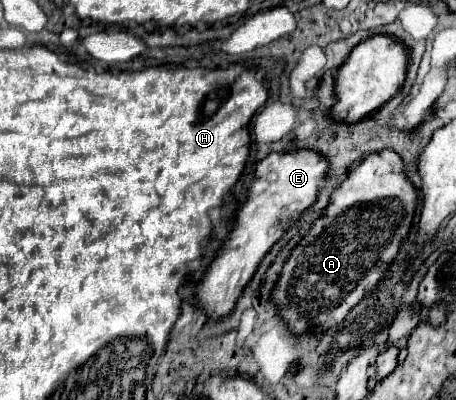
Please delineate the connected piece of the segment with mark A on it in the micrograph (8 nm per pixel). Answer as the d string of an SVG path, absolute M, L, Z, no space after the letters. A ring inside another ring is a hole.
M394 150L374 152L374 154L366 156L366 158L362 160L362 164L358 164L354 170L350 170L346 182L334 190L332 198L330 198L330 204L328 204L326 210L324 210L324 216L320 216L320 218L314 222L314 226L310 228L310 232L308 232L308 234L298 242L298 246L292 250L292 256L290 256L288 262L284 264L284 268L282 268L282 272L280 272L280 280L278 280L278 284L276 284L274 292L272 292L272 300L274 300L280 316L288 322L288 326L290 326L290 330L292 330L294 334L322 332L322 330L328 330L328 328L336 326L336 324L342 322L344 316L356 306L356 302L366 294L366 290L368 290L370 286L376 286L376 284L380 284L380 282L384 280L384 276L386 276L392 260L394 260L394 258L398 256L398 252L400 252L402 242L408 238L408 232L410 232L410 226L412 226L412 218L414 218L414 210L416 210L416 200L418 200L416 188L412 186L412 182L408 180L406 172L402 170L402 158L400 158Z

